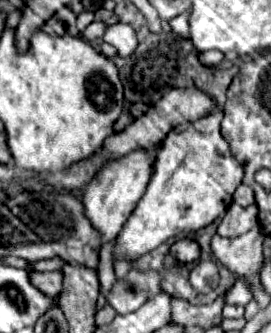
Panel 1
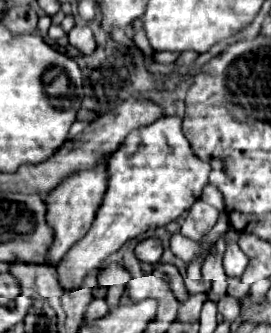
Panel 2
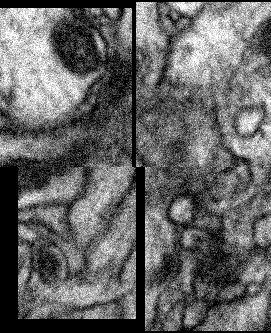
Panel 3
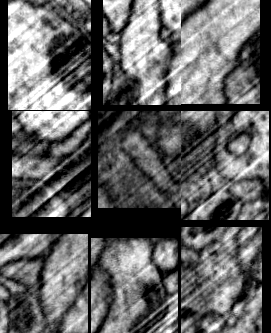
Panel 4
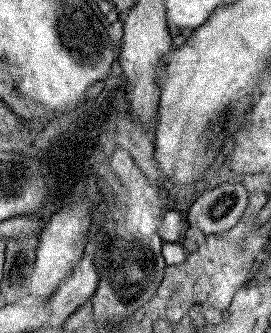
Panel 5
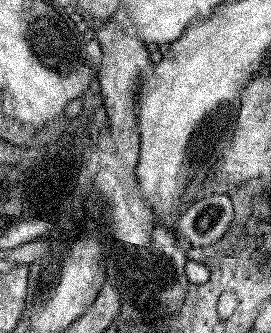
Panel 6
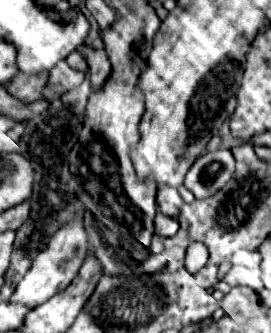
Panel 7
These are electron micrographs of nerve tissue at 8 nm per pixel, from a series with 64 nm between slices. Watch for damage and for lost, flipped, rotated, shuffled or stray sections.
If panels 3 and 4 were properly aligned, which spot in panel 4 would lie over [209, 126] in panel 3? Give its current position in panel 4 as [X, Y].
[199, 149]

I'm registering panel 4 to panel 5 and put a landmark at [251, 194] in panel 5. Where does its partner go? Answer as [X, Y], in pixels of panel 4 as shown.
[247, 199]

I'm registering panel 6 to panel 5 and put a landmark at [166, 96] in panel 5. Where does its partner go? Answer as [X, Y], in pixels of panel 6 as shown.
[147, 111]

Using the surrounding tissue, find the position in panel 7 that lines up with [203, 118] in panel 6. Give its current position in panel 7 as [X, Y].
[207, 74]

